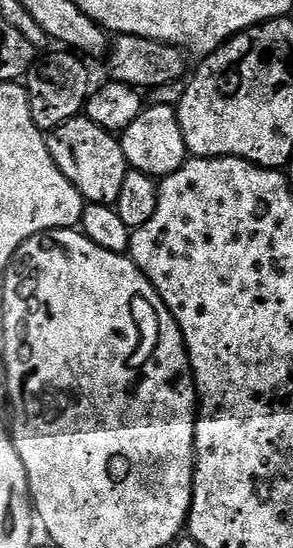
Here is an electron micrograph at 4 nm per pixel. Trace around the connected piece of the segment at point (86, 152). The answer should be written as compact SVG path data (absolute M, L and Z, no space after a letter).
M85 116L69 120L46 135L47 147L61 172L81 192L84 203L115 206L129 169L123 143L112 131L93 124Z

